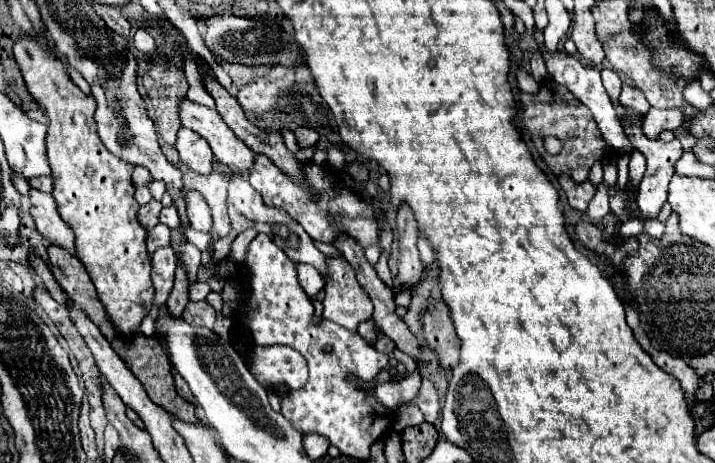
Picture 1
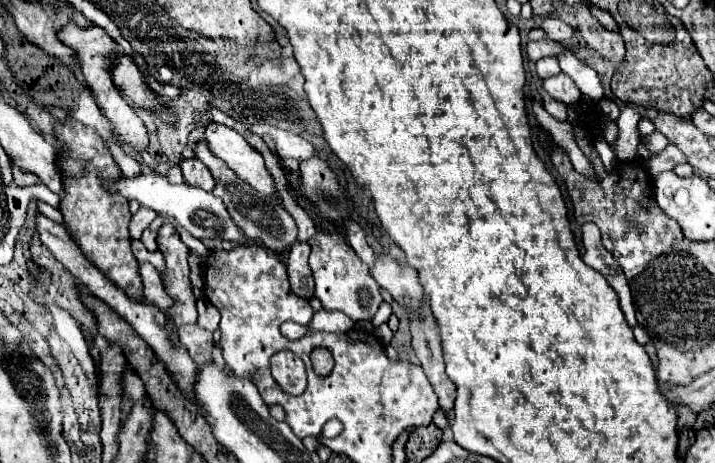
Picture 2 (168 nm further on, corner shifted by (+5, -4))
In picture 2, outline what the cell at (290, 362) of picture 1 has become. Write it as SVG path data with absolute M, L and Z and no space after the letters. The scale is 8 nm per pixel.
M287 350L271 356L271 376L287 394L301 394L307 386L303 360Z

